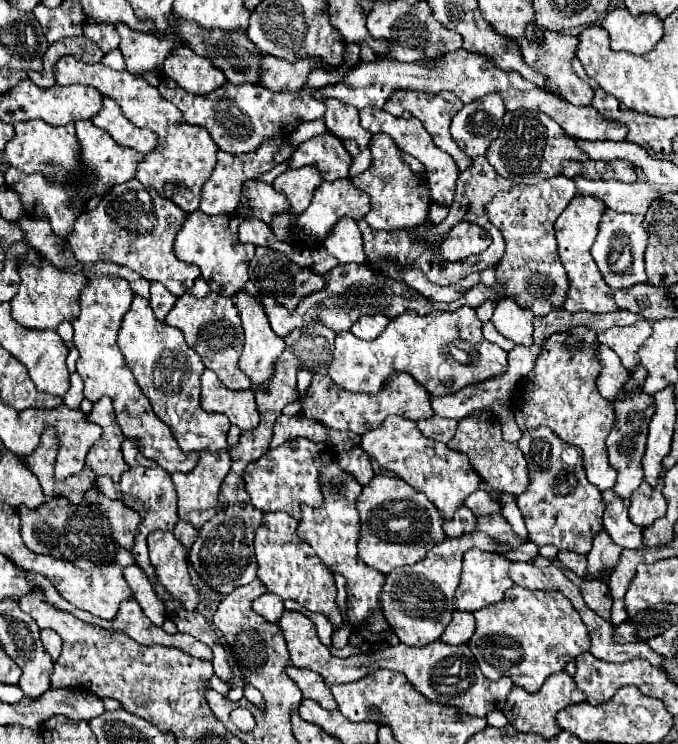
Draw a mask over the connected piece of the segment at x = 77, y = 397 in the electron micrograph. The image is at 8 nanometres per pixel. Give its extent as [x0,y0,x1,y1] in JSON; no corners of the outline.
[64,372,84,408]

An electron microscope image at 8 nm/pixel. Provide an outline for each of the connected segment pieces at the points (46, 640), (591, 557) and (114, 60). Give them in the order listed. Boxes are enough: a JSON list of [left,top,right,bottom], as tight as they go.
[[40,630,62,662],[588,528,622,576],[101,48,125,71]]

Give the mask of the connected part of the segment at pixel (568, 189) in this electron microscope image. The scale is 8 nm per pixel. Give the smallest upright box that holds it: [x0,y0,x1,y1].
[486,176,574,316]

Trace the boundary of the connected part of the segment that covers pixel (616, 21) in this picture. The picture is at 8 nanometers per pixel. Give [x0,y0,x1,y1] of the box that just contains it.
[602,8,662,54]

